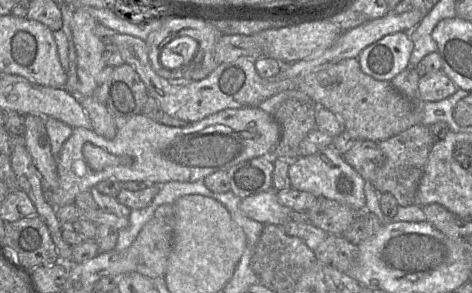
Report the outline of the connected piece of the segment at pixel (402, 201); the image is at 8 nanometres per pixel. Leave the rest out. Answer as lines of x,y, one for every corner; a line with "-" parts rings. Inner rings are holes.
415,124
407,130
378,142
385,155
385,162
378,170
375,179
371,183
379,193
390,193
395,197
399,206
415,204
417,192
428,155
434,145
429,126

